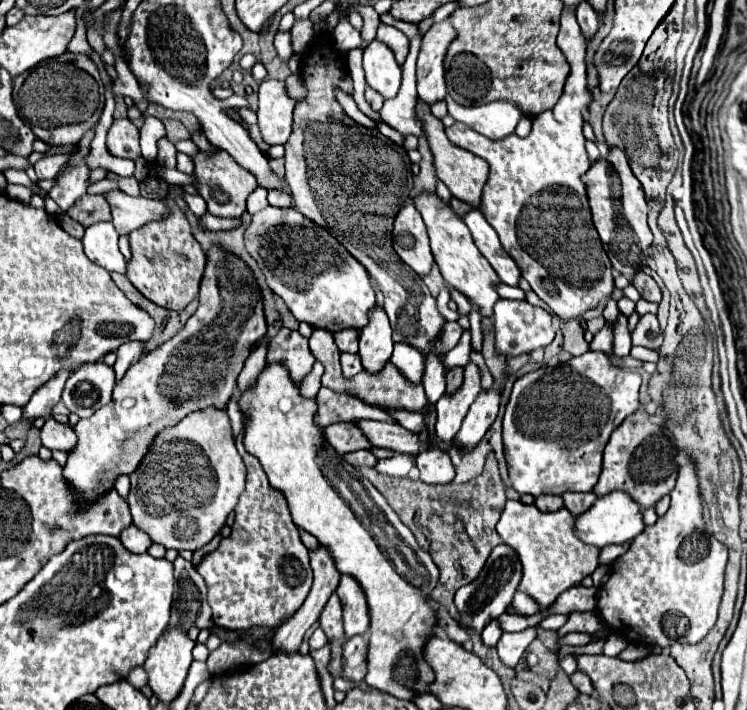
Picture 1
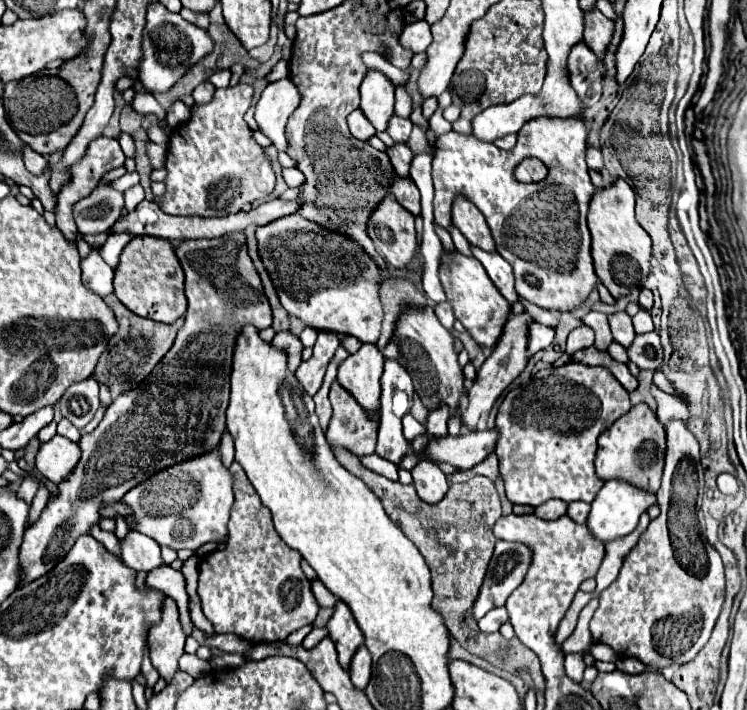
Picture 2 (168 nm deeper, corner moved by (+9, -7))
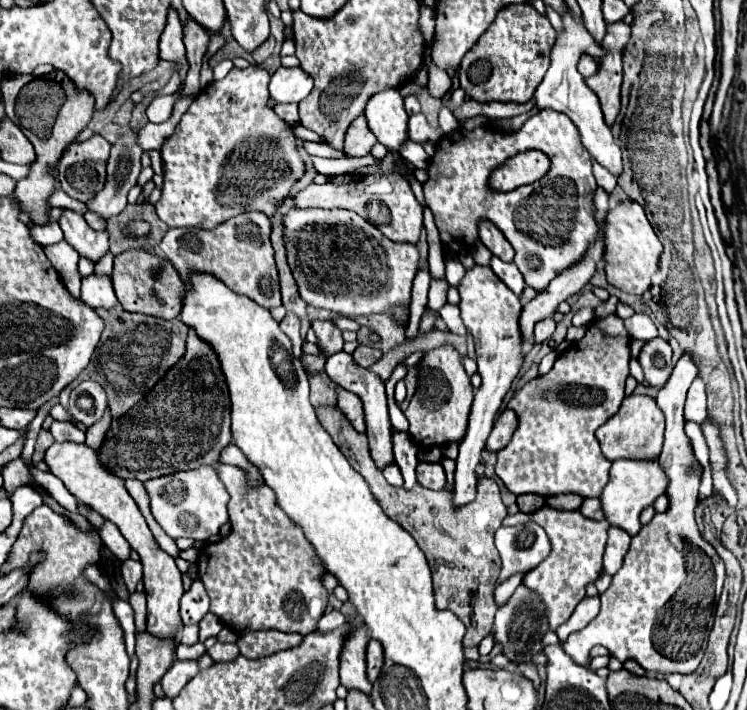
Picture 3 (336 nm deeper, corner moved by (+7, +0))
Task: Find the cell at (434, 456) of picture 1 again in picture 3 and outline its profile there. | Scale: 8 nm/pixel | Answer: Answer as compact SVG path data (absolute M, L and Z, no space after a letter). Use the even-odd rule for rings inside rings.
M420 462L416 472L418 484L428 490L442 490L446 486L446 474L440 462Z

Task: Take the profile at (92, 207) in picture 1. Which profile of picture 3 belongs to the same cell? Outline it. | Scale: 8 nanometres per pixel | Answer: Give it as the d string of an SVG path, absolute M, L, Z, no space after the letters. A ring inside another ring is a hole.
M132 128L130 132L122 134L112 146L108 158L106 188L86 204L90 212L100 214L102 218L110 218L126 208L126 196L130 188L136 186L138 174L142 170L140 158L144 150L138 144L138 132L138 128Z

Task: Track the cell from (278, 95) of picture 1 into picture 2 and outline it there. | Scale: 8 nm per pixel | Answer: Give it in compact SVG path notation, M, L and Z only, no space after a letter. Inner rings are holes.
M289 77L268 83L256 103L254 119L258 123L258 129L272 141L278 151L286 149L284 127L298 103L300 95Z

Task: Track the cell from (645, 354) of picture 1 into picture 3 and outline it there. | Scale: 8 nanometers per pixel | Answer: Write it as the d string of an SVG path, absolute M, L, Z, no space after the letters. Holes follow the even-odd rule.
M696 378L692 382L692 400L686 400L684 406L684 418L692 422L702 422L706 420L706 392L704 392L704 382Z

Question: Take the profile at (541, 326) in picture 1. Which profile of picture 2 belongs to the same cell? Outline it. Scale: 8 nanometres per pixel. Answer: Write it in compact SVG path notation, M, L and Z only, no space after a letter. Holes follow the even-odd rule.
M536 321L528 325L528 357L538 353L540 349L546 349L552 341L554 341L554 329L540 325Z

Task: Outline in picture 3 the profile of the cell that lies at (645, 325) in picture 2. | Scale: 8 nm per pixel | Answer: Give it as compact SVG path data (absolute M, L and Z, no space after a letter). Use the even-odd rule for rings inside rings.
M634 314L632 318L628 318L626 322L626 330L630 332L632 338L640 338L640 340L652 340L658 336L656 324L650 320L650 316L646 314Z

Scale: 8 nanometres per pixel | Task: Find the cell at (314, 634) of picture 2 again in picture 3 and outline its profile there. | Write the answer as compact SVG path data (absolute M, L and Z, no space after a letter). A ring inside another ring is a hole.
M332 610L332 612L328 612L328 614L324 614L324 616L320 618L318 630L320 630L320 632L328 632L328 630L334 630L334 628L342 626L344 622L346 622L346 618L344 618L338 610Z

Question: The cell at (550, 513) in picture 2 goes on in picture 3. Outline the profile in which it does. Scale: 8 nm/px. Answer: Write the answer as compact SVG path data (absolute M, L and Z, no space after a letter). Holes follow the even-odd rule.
M562 494L562 496L550 496L546 500L548 506L556 508L556 510L578 510L580 504L582 504L582 496L576 496L576 494Z

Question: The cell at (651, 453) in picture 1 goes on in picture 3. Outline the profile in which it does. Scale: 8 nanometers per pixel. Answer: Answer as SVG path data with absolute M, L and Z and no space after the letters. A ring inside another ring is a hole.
M628 396L624 398L620 410L596 430L596 438L602 446L602 452L608 460L618 458L658 458L664 440L664 420L662 410L658 408L656 400L650 396Z

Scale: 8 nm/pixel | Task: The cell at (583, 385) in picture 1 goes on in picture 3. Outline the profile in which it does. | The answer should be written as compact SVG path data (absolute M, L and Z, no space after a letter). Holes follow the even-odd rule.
M616 314L606 318L594 318L584 338L574 342L564 354L558 356L554 368L542 376L530 380L520 388L508 408L518 414L518 428L506 448L498 452L496 476L514 494L538 494L538 496L558 496L566 492L580 494L584 498L598 498L608 482L608 470L612 462L600 452L600 444L594 436L596 428L616 414L624 400L624 384L630 376L630 334L624 328L624 320Z

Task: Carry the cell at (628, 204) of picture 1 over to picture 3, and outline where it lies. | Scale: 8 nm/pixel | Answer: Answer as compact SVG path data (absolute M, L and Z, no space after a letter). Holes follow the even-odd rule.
M636 202L614 206L606 216L606 278L612 286L622 292L642 296L650 288L650 278L658 270L658 258L662 254L662 244L654 234L644 208Z

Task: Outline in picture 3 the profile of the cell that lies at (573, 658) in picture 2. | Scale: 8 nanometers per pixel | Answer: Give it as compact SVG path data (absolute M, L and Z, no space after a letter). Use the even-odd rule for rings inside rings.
M686 352L686 354L682 354L682 356L680 356L680 360L678 360L678 362L676 362L676 366L674 366L674 372L672 372L672 376L670 376L670 380L668 380L668 384L666 384L666 388L662 388L662 390L660 390L660 392L658 392L658 396L656 396L656 402L658 402L658 406L660 406L660 410L662 410L662 412L664 412L664 416L666 416L666 432L664 432L664 448L662 448L662 454L660 454L660 464L662 464L662 468L664 468L664 472L666 472L666 474L668 474L668 478L670 478L670 486L668 486L668 492L666 492L666 494L668 494L668 498L670 498L670 508L668 508L668 512L664 512L664 514L656 514L656 516L654 516L654 518L652 518L652 522L650 522L650 524L646 524L646 526L642 526L642 530L640 530L640 532L638 532L638 536L634 536L634 538L632 538L632 544L630 544L630 550L628 550L628 552L626 552L626 556L624 556L624 566L622 566L622 568L620 568L620 570L618 570L618 572L616 572L616 574L614 574L614 578L612 578L612 582L610 582L610 586L608 586L608 590L606 590L606 592L604 592L604 594L600 594L600 600L602 600L602 608L600 608L600 614L598 614L598 616L596 616L596 618L594 618L594 620L592 620L592 622L590 622L590 624L588 624L588 626L586 626L586 628L584 628L584 630L582 630L582 632L576 632L576 634L574 634L574 636L570 636L570 638L568 638L568 640L566 640L566 644L564 644L564 650L566 650L566 654L568 654L568 656L570 656L570 658L572 658L572 660L578 660L578 664L582 664L582 666L586 666L586 660L588 660L588 652L590 652L590 648L592 648L592 646L598 646L598 644L600 644L600 646L604 646L604 648L608 648L608 650L610 650L610 656L614 656L614 658L618 658L618 660L620 660L620 662L626 662L626 660L636 660L636 662L638 662L638 664L640 664L640 666L642 666L642 668L644 668L644 670L648 670L648 672L662 672L662 674L672 674L672 672L676 672L676 674L692 674L692 672L694 672L694 670L696 670L696 668L698 668L698 664L700 664L700 660L702 660L702 656L704 656L704 650L706 650L706 636L708 636L708 634L710 634L710 628L712 628L712 624L714 624L714 608L716 608L716 602L718 602L718 596L720 596L720 592L722 592L722 584L724 584L724 564L722 564L722 560L720 560L720 556L718 556L718 554L716 554L716 550L714 550L714 548L712 548L712 546L710 546L710 544L708 544L708 542L706 542L706 540L702 540L702 536L700 536L700 532L698 532L698 528L696 528L696 522L694 522L694 508L696 508L696 504L698 504L698 484L700 484L700 478L694 478L694 476L690 476L690 466L694 466L694 464L698 464L698 460L696 460L696 456L694 456L694 450L692 450L692 446L690 446L690 440L688 440L688 436L686 436L686 434L684 434L684 412L682 412L682 410L684 410L684 402L686 402L686 392L688 392L688 388L690 388L690 384L692 384L692 380L694 380L694 378L696 378L696 376L698 376L698 368L696 368L696 364L694 364L694 362L692 362L692 356L690 356L690 354L688 354L688 352ZM682 584L684 584L684 608L682 608L682 610L688 610L688 608L692 608L692 606L698 606L698 610L700 610L700 612L688 612L688 614L686 614L686 612L664 612L664 606L666 606L666 604L668 604L668 602L670 602L670 598L672 598L672 596L674 596L674 594L676 594L676 592L678 592L678 588L680 588L680 586L682 586ZM660 610L662 610L662 612L664 612L664 614L662 614L662 618L660 618L660 620L656 620L656 618L658 618L658 612L660 612Z

